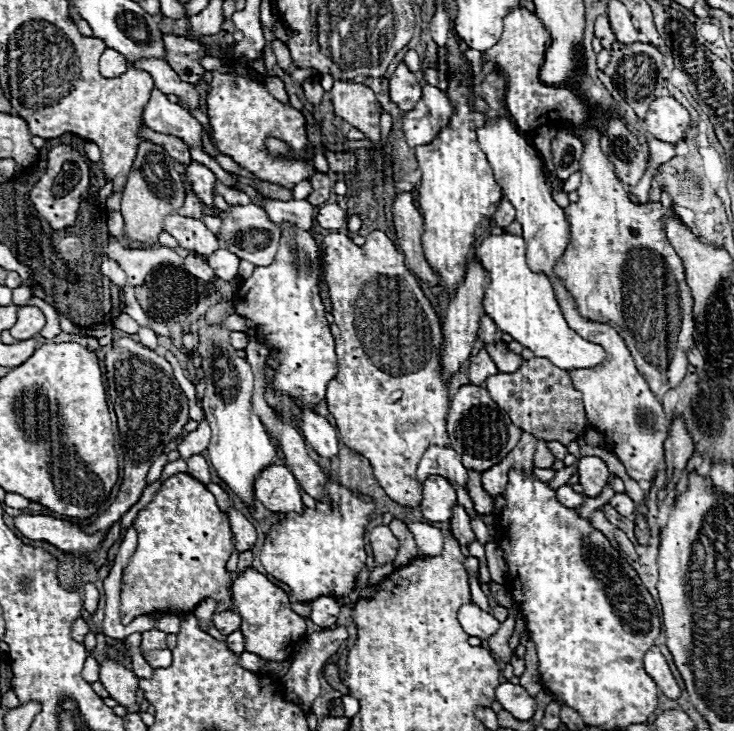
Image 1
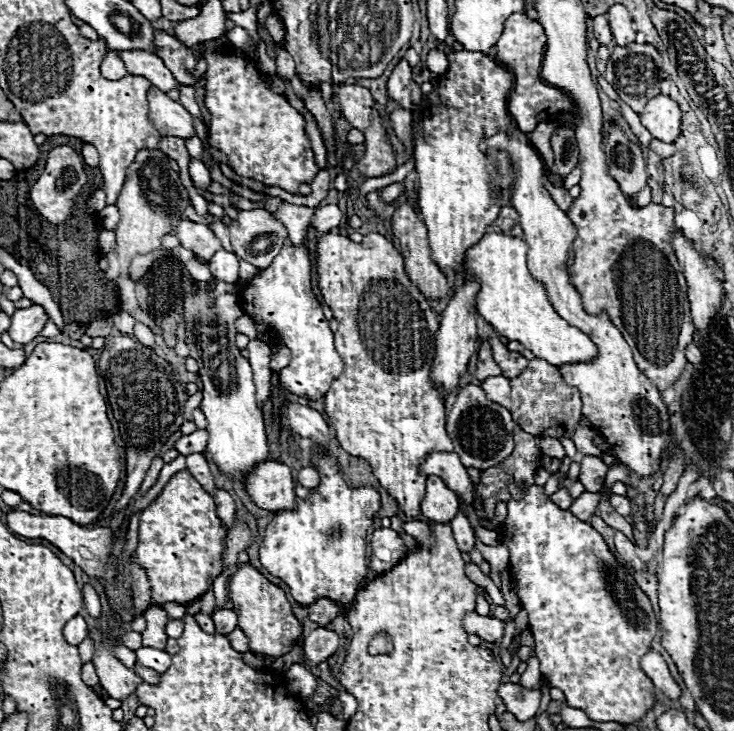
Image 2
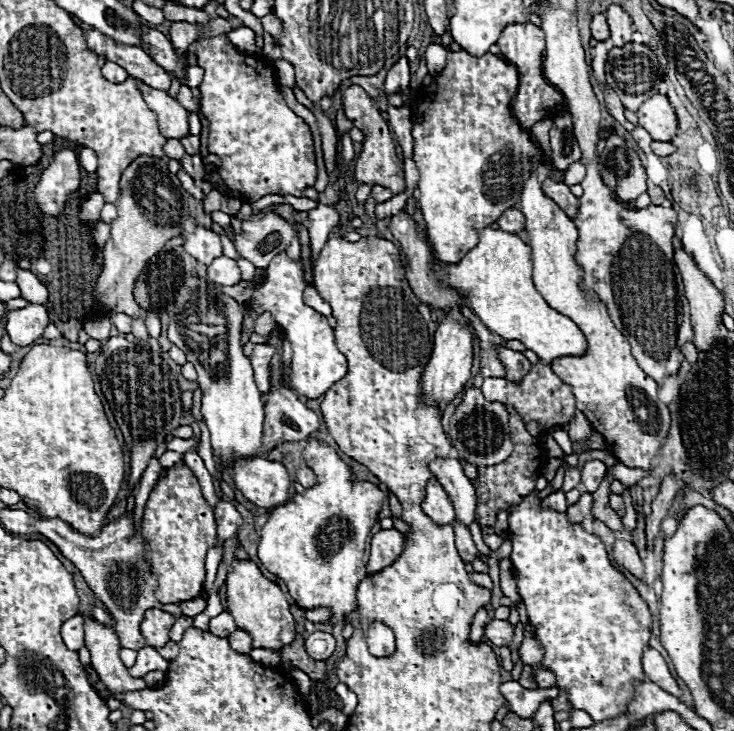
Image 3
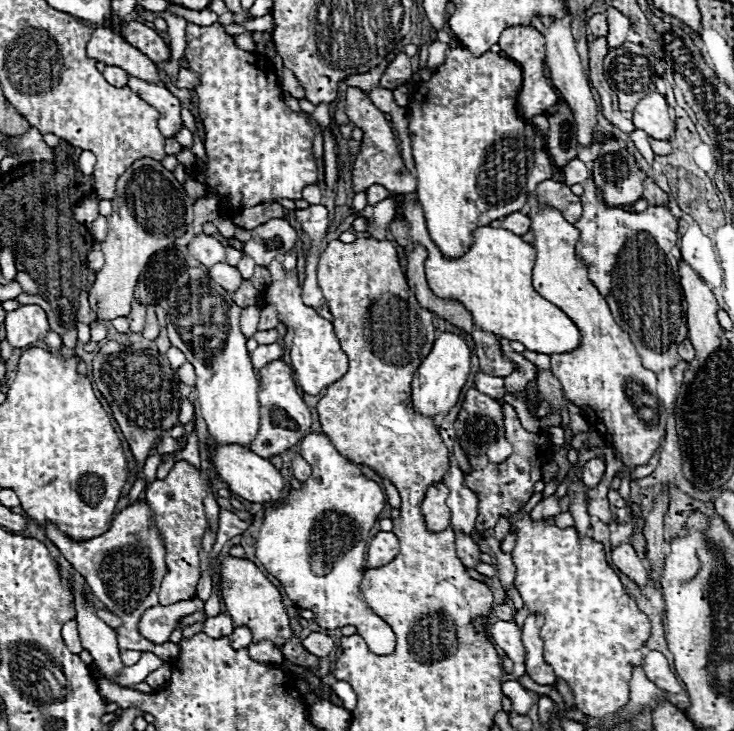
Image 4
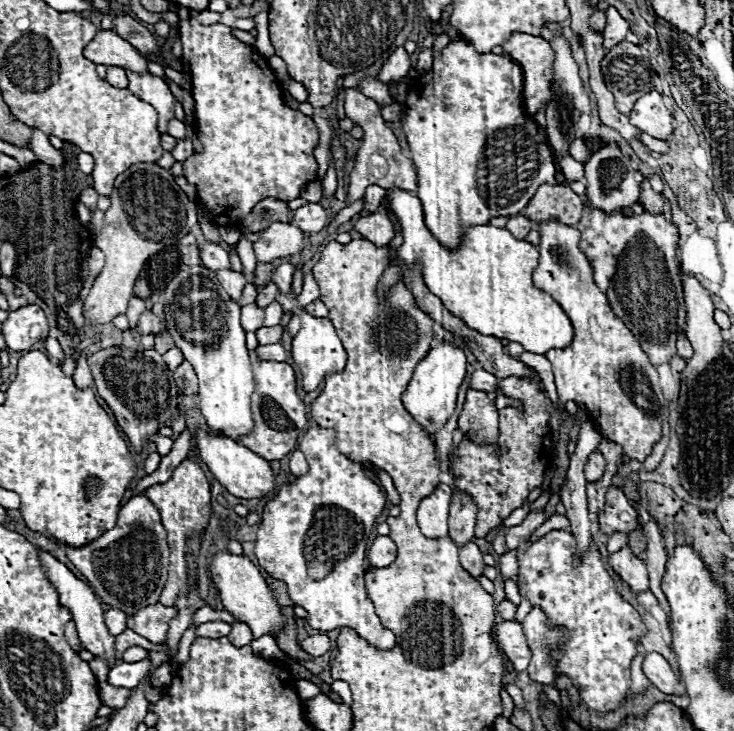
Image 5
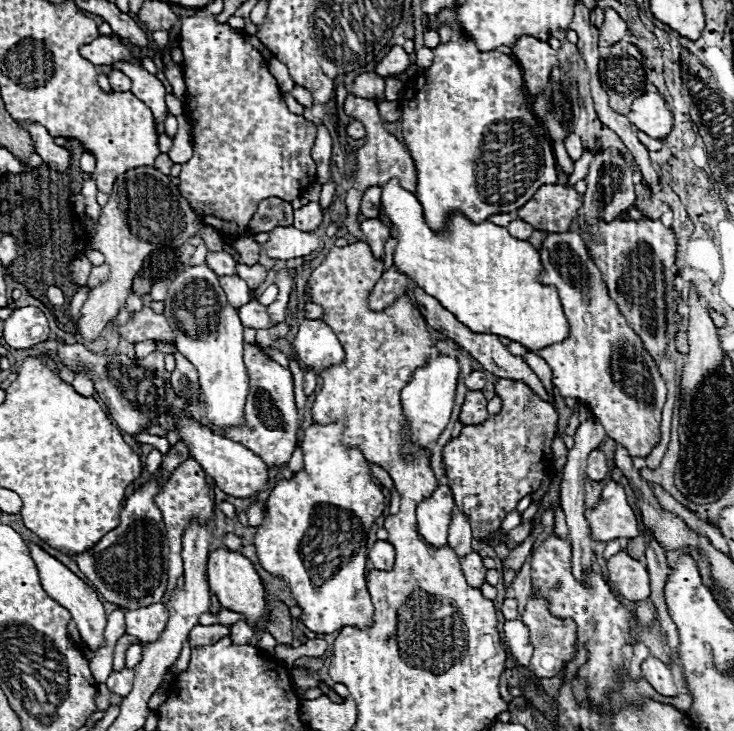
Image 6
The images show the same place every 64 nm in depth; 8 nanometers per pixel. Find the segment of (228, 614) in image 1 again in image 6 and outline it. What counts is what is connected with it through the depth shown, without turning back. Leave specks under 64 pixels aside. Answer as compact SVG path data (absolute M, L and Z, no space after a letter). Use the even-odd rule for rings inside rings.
M214 624L214 626L194 626L194 630L190 632L188 640L190 640L190 648L196 650L200 646L210 646L214 642L218 642L218 638L224 638L228 636L230 630L226 626L220 626L220 624Z

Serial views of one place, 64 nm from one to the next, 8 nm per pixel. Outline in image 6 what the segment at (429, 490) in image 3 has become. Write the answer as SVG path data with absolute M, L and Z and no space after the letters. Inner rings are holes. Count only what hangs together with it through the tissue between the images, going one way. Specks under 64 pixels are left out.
M438 486L436 492L418 506L418 528L424 540L436 548L446 546L448 526L454 514L452 490Z

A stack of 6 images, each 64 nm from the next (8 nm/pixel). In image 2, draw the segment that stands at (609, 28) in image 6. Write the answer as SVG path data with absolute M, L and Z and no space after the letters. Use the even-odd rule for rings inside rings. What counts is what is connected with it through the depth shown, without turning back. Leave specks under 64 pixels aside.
M622 4L610 6L608 20L610 20L610 28L612 28L616 46L626 46L626 44L634 42L636 30L632 28L632 16L628 14L628 10Z

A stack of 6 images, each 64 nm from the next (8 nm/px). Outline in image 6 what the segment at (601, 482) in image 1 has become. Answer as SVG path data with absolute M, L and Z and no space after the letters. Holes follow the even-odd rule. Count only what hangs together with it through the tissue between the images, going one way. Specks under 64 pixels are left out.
M592 450L588 456L588 468L586 468L588 476L596 482L604 480L604 476L608 474L608 466L606 466L606 458L600 450Z

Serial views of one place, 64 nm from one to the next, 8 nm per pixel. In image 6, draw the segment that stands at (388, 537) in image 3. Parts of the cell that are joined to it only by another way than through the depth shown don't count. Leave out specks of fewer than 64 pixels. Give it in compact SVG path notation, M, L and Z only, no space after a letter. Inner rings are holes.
M378 540L368 556L376 570L392 570L394 568L394 548L390 542Z

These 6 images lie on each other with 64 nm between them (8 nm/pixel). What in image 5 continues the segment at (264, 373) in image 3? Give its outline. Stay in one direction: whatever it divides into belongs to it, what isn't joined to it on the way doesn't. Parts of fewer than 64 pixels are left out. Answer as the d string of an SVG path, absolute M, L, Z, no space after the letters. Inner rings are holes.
M270 344L270 346L258 346L256 348L256 356L260 360L281 360L286 362L289 355L282 344Z

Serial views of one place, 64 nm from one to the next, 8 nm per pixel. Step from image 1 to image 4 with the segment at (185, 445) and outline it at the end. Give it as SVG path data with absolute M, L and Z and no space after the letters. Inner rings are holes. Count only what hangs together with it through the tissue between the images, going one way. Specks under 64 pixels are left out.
M164 436L164 438L160 438L160 442L158 442L158 454L160 456L164 456L164 454L172 454L172 452L176 452L180 446L178 446L178 440L176 438L170 438L170 436Z

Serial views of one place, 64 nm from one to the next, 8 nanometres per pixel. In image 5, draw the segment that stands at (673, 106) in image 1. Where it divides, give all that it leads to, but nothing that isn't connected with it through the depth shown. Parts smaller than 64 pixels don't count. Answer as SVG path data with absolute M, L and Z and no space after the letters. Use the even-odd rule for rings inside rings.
M652 90L652 92L648 92L636 100L636 104L630 112L630 122L640 132L646 132L658 140L666 140L674 130L672 114L664 106L662 94L656 90Z

